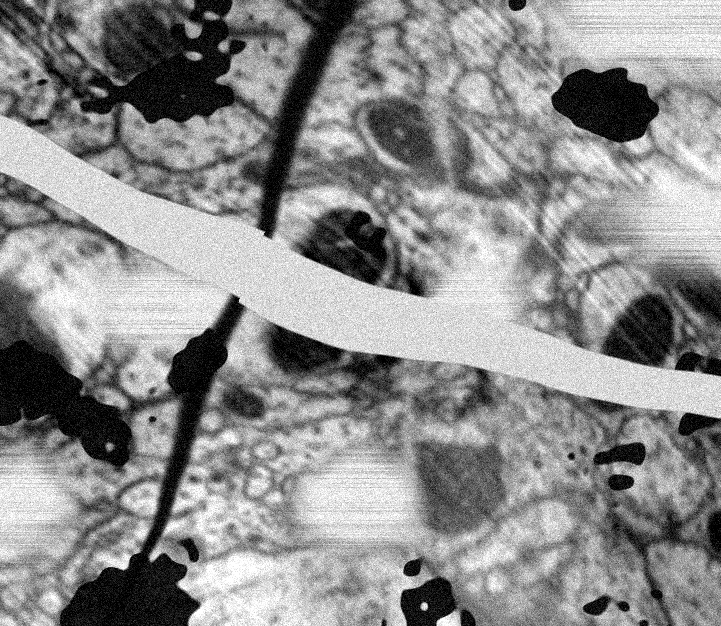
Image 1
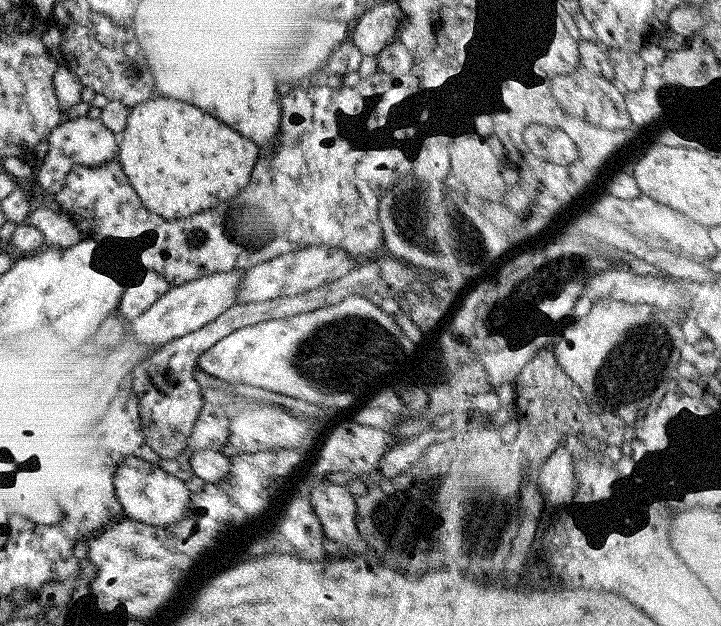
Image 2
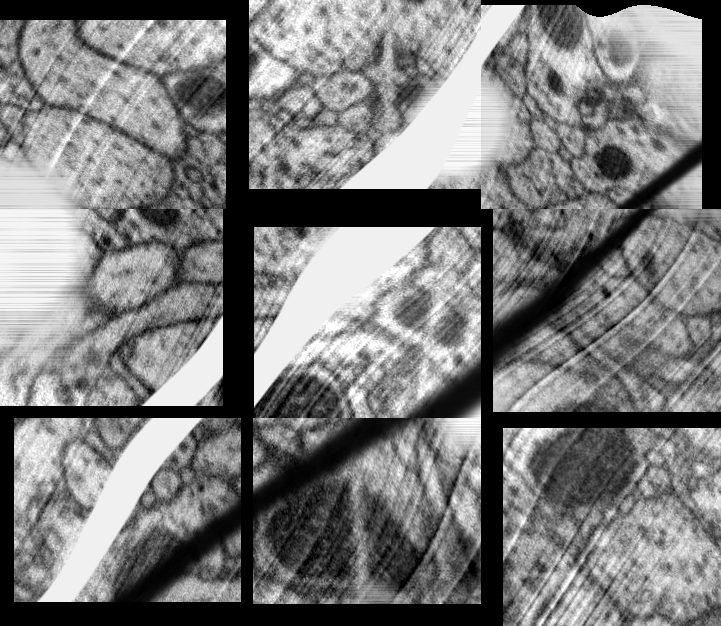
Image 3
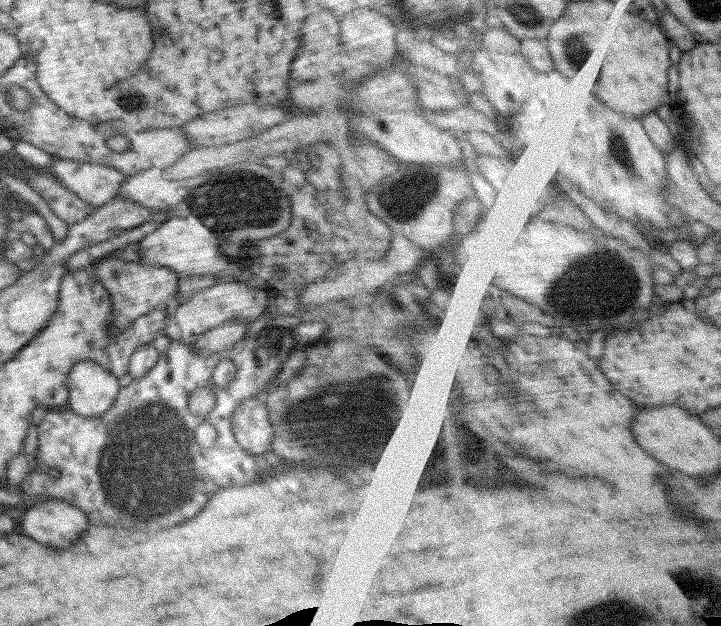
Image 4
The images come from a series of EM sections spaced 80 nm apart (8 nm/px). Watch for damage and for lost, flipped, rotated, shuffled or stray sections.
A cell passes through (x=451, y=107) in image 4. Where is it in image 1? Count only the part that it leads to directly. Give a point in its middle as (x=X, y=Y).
(x=591, y=190)

